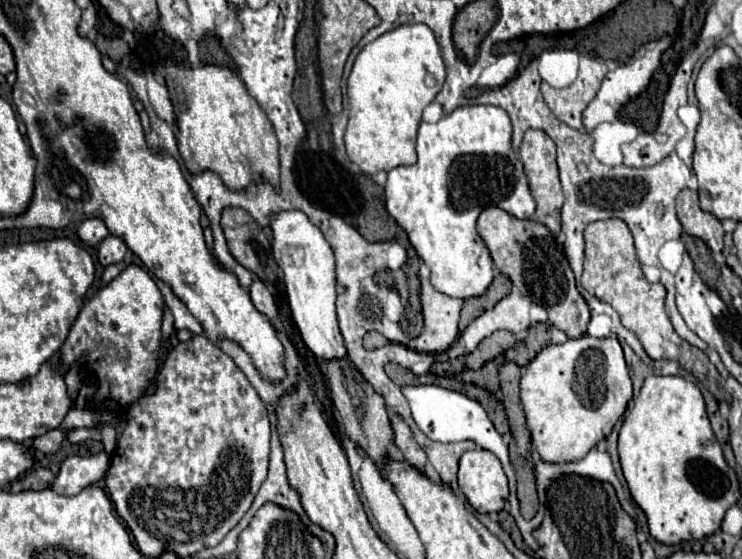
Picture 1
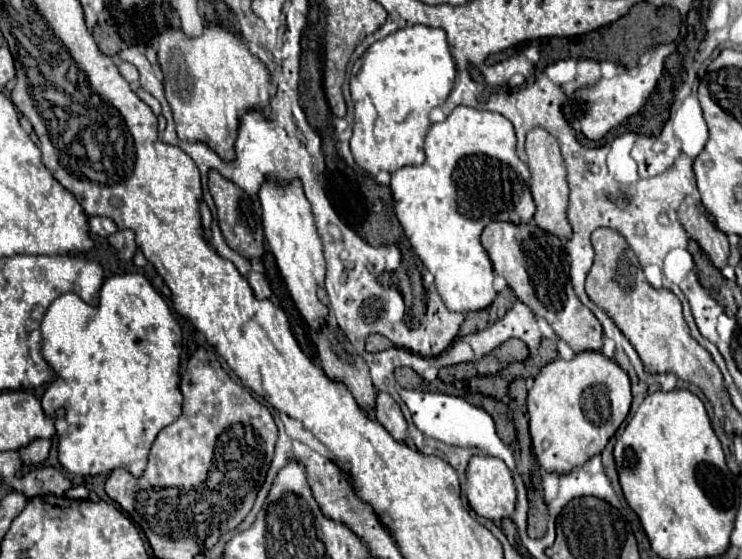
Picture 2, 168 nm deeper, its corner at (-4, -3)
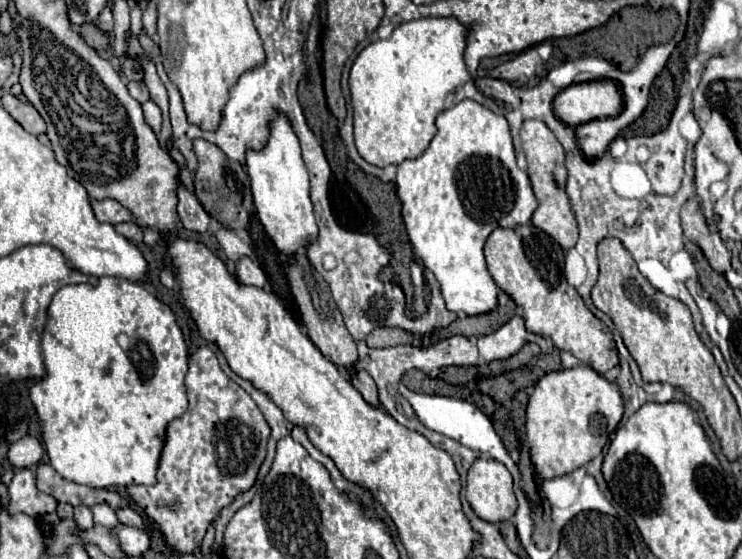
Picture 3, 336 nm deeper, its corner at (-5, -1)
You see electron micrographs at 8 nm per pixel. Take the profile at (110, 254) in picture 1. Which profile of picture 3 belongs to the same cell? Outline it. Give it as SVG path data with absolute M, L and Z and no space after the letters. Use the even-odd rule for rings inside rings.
M124 222L124 224L116 224L116 232L128 240L132 240L132 244L140 244L142 242L142 228L136 226L134 222Z

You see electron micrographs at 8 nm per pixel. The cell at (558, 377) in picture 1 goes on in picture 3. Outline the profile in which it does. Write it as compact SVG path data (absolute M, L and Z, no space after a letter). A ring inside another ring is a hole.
M580 364L544 374L534 386L526 408L526 438L536 472L544 480L550 480L588 464L602 452L622 414L624 400L618 384L594 368Z

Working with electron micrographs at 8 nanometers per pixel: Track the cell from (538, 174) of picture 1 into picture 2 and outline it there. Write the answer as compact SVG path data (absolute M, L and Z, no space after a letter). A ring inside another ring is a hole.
M533 128L527 134L527 144L525 144L527 156L529 156L529 170L531 170L531 192L533 200L537 206L535 212L535 222L539 228L569 240L571 238L571 224L567 222L567 198L569 198L569 186L567 186L567 174L565 174L565 164L563 156L559 150L557 140L545 130L545 128Z

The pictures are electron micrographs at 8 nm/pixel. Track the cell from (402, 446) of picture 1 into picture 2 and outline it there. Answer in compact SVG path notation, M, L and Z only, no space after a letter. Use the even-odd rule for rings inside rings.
M377 392L375 398L375 418L387 426L391 436L399 442L407 440L407 422L397 406L397 402L387 392Z

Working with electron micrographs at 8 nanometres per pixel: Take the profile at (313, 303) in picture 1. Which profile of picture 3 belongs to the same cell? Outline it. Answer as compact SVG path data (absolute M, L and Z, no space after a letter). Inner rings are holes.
M278 116L272 122L272 134L268 138L268 144L260 152L248 152L246 156L246 168L250 176L252 196L256 214L272 238L274 246L286 256L292 258L300 248L310 246L318 238L318 226L312 212L312 202L308 196L310 184L308 184L308 172L302 162L300 144L298 138L286 120L286 116Z

